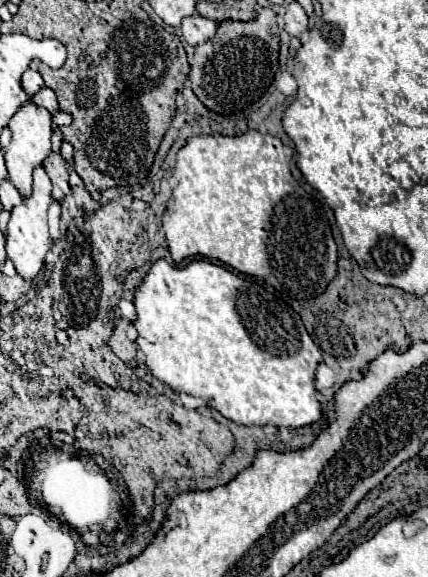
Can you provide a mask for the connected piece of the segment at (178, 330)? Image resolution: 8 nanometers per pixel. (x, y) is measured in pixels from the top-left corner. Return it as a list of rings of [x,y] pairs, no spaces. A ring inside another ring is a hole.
[[[157,260],[151,266],[149,274],[145,276],[143,284],[135,292],[135,308],[137,308],[137,320],[133,324],[139,332],[137,346],[145,354],[145,364],[153,372],[153,376],[157,376],[161,382],[165,382],[175,392],[185,392],[185,394],[203,398],[211,408],[221,412],[225,418],[229,418],[235,424],[243,424],[243,426],[271,424],[275,428],[303,428],[303,426],[313,424],[321,418],[321,404],[317,400],[317,390],[315,390],[315,368],[323,362],[321,350],[307,334],[299,314],[291,306],[277,302],[275,296],[269,294],[261,282],[247,278],[247,276],[239,276],[239,274],[235,274],[219,264],[213,264],[209,260],[193,260],[185,268],[171,266],[165,260]]]

